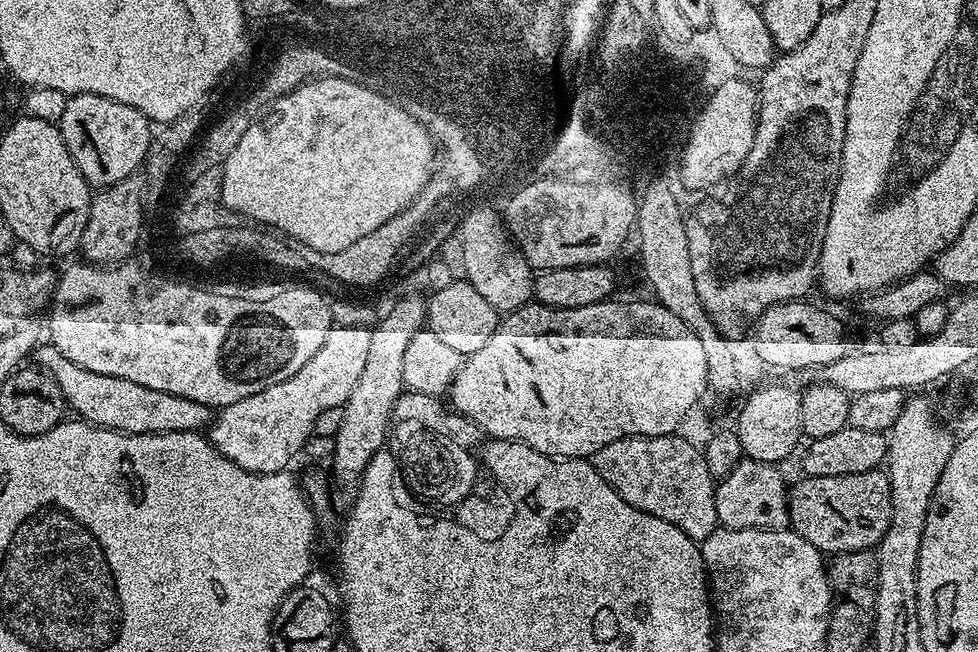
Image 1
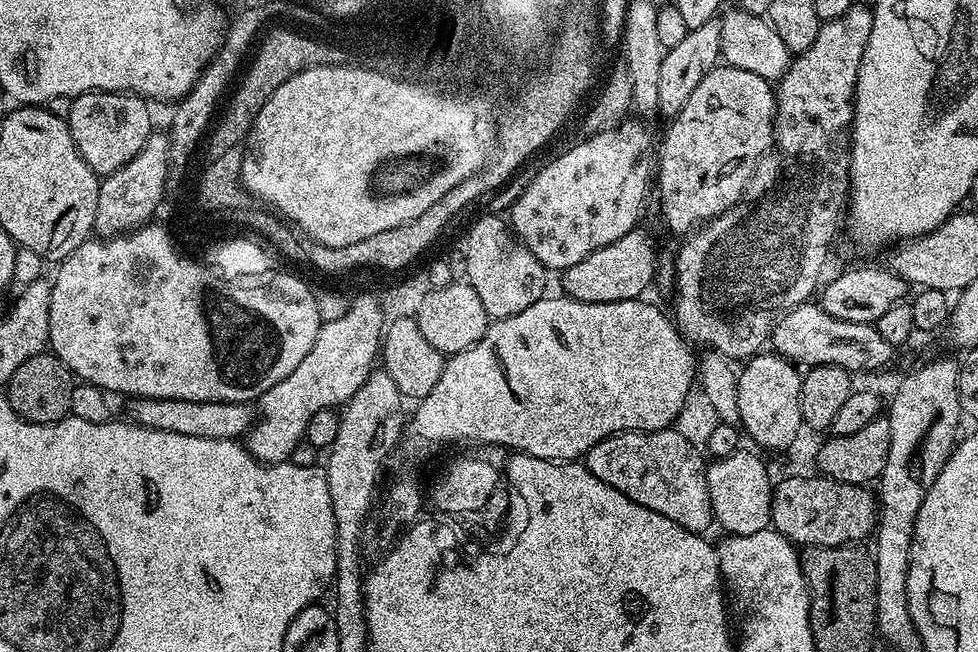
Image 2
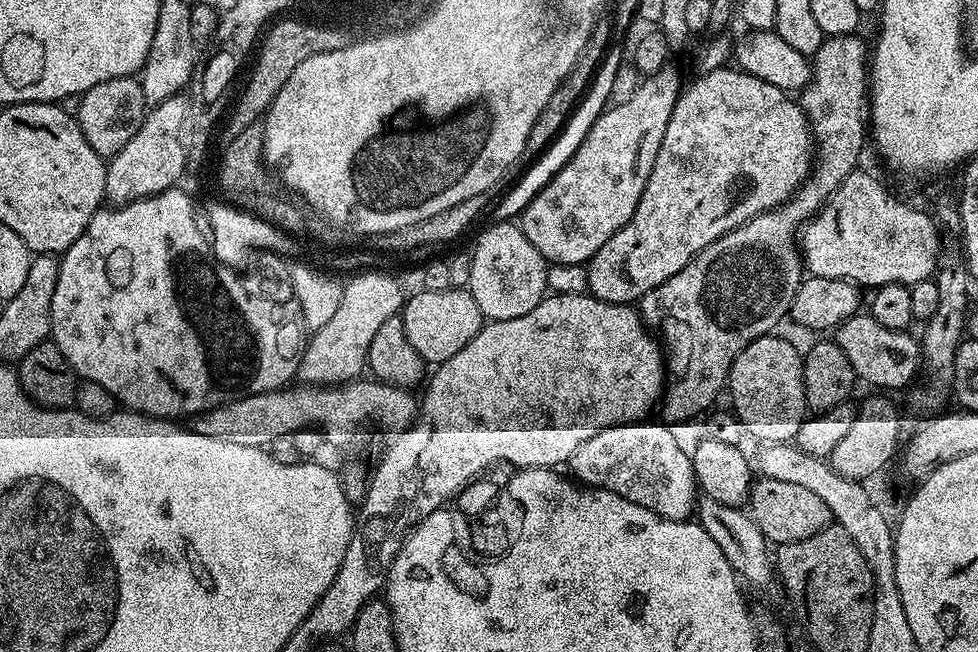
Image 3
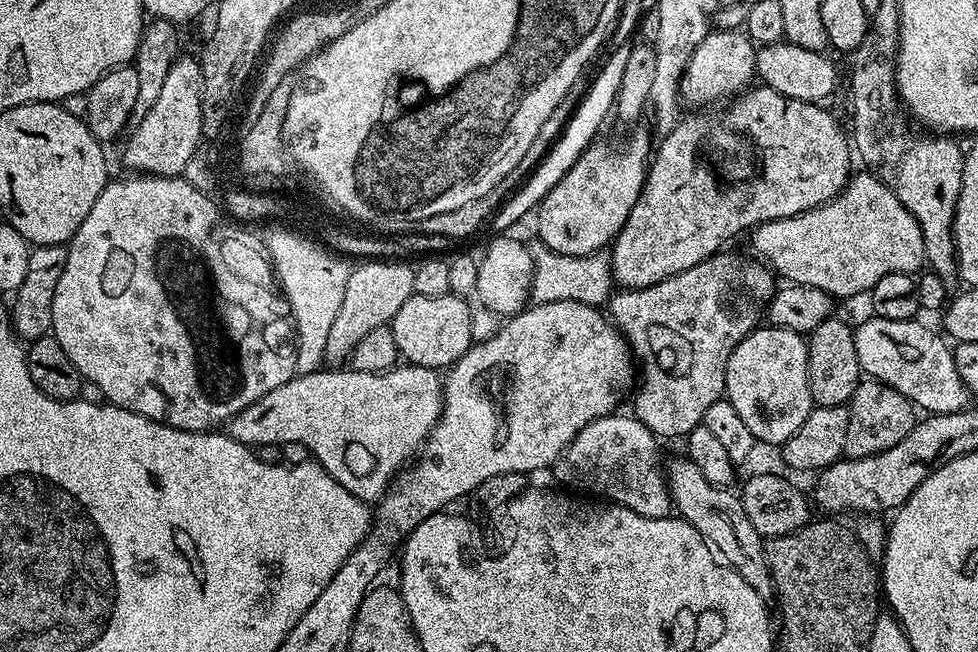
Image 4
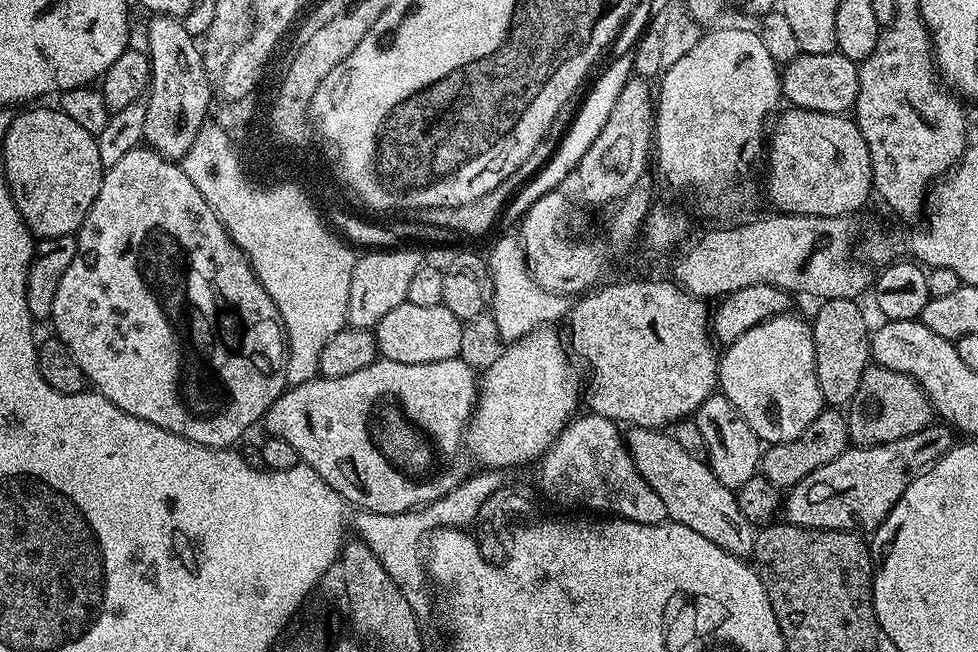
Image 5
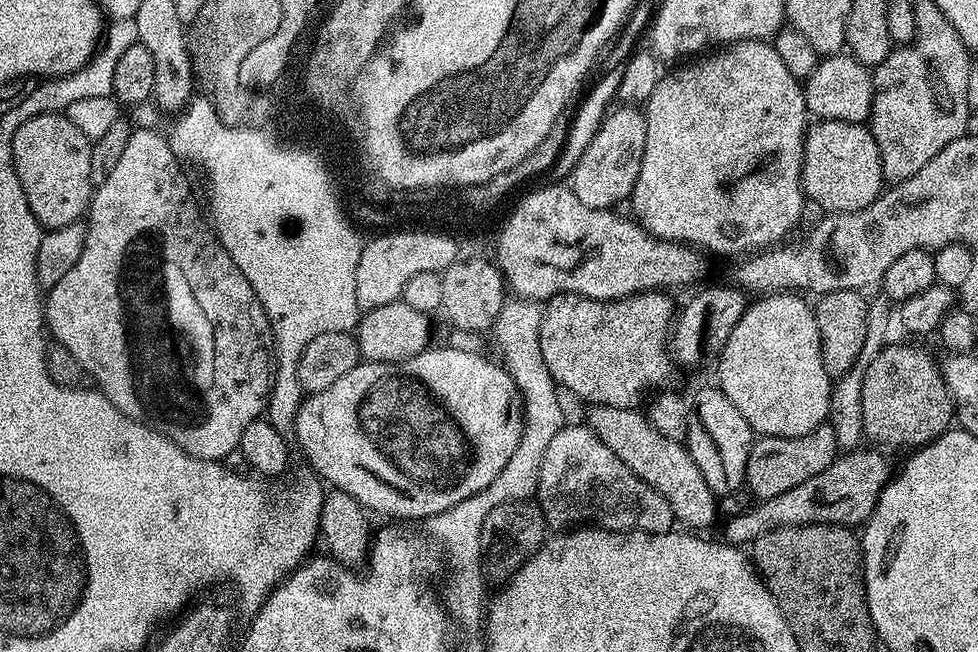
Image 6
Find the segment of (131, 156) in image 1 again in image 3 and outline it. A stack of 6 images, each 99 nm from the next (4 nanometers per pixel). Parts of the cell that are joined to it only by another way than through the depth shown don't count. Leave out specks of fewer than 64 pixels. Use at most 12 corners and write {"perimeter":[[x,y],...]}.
{"perimeter":[[136,76],[98,82],[75,116],[86,142],[111,158],[146,115]]}

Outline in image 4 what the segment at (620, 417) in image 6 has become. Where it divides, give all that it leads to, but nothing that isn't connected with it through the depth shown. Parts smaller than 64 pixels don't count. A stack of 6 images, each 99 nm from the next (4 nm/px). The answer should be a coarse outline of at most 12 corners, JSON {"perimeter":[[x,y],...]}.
{"perimeter":[[684,454],[667,461],[679,517],[765,602],[764,539],[739,495]]}

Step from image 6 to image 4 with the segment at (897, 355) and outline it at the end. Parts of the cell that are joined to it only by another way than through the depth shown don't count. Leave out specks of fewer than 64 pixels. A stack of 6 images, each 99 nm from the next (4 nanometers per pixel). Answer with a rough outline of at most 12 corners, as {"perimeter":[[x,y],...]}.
{"perimeter":[[861,379],[846,405],[844,456],[885,452],[915,426],[898,390]]}

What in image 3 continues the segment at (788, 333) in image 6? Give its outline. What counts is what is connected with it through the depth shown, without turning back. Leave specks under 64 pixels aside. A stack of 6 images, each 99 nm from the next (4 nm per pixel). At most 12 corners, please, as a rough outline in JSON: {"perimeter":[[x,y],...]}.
{"perimeter":[[759,336],[728,371],[748,434],[795,441],[806,418],[801,349]]}

